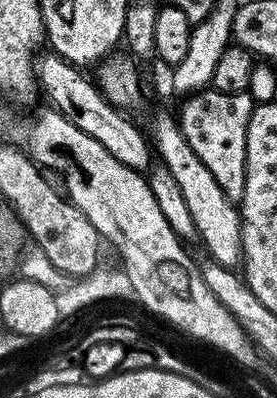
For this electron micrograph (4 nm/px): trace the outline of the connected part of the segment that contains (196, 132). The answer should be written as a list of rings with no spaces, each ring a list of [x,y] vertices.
[[[207,87],[189,94],[183,101],[186,102],[182,110],[177,110],[176,116],[188,147],[212,173],[230,200],[241,202],[246,182],[246,128],[256,104],[254,98],[249,92],[222,93]]]

